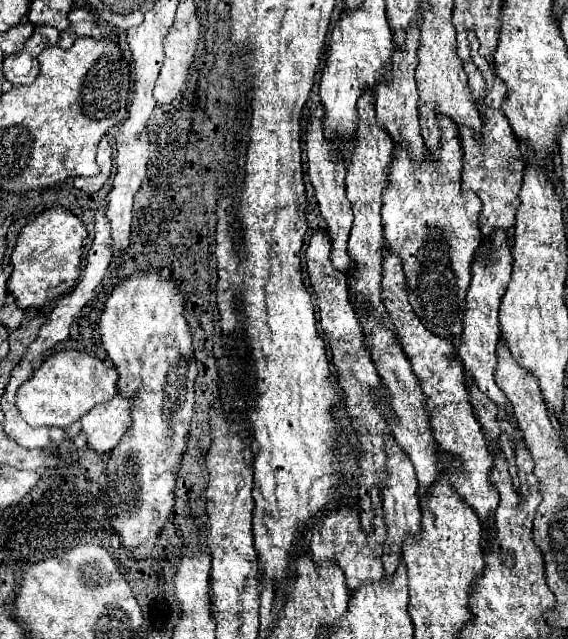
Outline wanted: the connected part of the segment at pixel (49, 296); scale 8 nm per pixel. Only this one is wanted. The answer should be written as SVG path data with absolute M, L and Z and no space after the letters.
M52 207L28 223L16 241L12 251L12 275L8 279L8 291L16 297L16 305L22 309L42 307L58 295L70 291L80 275L80 261L88 231L84 223L64 207Z

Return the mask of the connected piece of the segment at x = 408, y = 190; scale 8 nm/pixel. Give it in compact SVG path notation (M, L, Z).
M440 117L442 129L442 149L440 149L440 163L434 165L430 155L424 157L420 165L412 163L406 155L406 149L394 145L394 163L390 167L388 187L384 189L382 197L382 225L384 225L384 239L390 253L394 253L404 267L406 273L406 287L410 293L410 305L422 325L442 339L460 339L462 337L462 319L466 313L466 293L470 285L470 265L476 257L476 251L482 245L480 225L480 205L478 197L470 191L462 191L460 175L462 175L462 145L458 137L458 129L448 119Z

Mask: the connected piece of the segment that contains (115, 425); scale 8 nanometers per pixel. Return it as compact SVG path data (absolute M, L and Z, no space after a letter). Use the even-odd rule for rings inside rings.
M116 393L112 401L96 405L82 417L82 431L88 435L88 445L98 453L112 451L130 425L130 401L120 393Z

